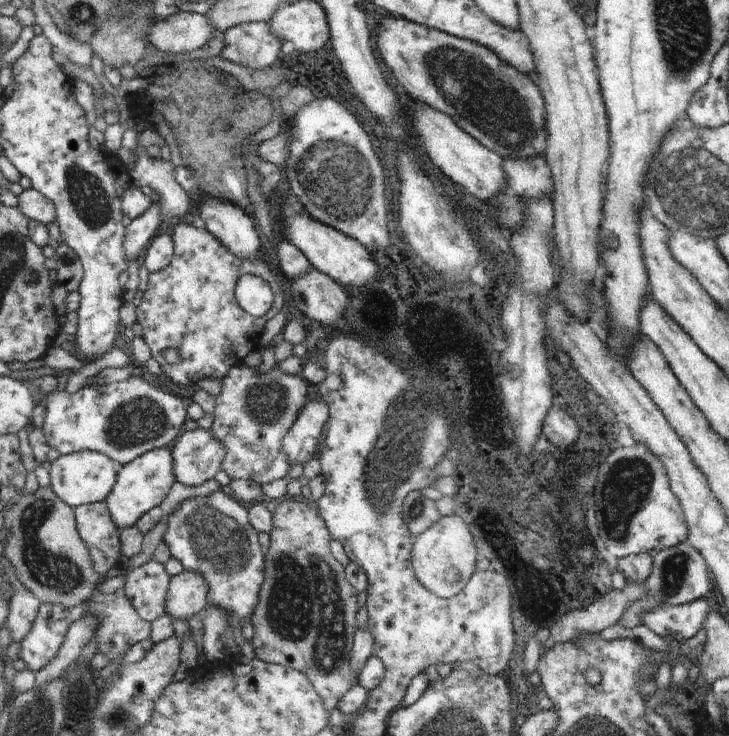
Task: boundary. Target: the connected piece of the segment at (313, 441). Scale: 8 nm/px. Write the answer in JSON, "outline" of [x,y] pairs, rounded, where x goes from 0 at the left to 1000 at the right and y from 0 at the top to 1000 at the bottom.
{"outline":[[[422,542],[418,546],[401,582],[388,595],[391,618],[395,618],[401,632],[406,628],[420,630],[428,624],[450,565],[451,552],[442,542]]]}

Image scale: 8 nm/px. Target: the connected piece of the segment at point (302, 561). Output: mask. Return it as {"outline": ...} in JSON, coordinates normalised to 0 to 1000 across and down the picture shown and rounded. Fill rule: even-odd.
{"outline":[[[387,679],[374,696],[369,727],[362,788],[343,842],[350,893],[418,916],[453,967],[483,931],[492,929],[479,901],[491,804],[475,788],[473,772],[455,755],[446,707],[420,683]]]}

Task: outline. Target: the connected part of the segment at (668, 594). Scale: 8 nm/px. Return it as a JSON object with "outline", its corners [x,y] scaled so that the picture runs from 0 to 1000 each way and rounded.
{"outline":[[[941,734],[937,738],[929,739],[926,743],[907,747],[900,751],[896,757],[896,770],[892,783],[882,791],[885,795],[885,808],[878,811],[875,815],[866,818],[863,825],[859,825],[856,834],[850,838],[846,845],[850,851],[859,853],[870,853],[882,848],[881,838],[882,833],[896,830],[901,825],[908,823],[927,823],[940,822],[957,814],[967,814],[971,802],[978,798],[978,785],[974,783],[973,769],[968,766],[966,757],[957,750],[957,746],[949,745],[949,740]]]}

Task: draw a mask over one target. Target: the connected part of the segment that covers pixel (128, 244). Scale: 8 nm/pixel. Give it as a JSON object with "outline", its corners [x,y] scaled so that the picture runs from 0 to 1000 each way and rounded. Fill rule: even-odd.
{"outline":[[[209,276],[195,293],[181,298],[178,306],[171,310],[171,327],[169,329],[176,353],[195,352],[202,330],[219,317],[222,302],[224,296],[217,276]]]}

